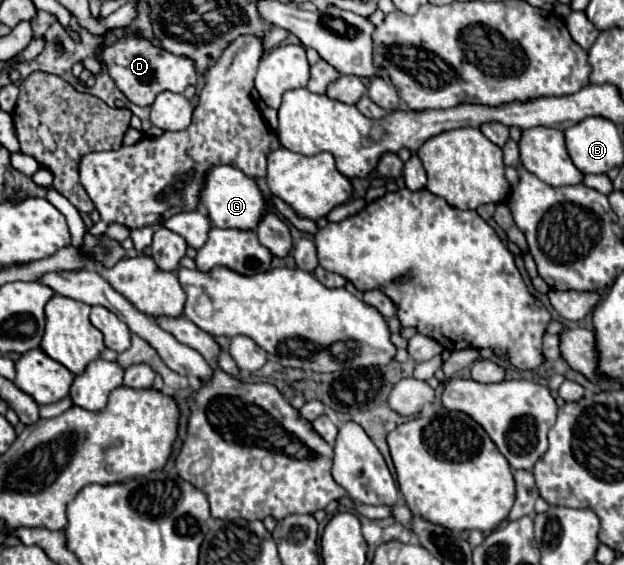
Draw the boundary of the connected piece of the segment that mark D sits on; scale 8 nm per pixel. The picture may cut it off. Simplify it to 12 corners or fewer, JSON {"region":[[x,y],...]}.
{"region":[[125,31],[101,47],[117,89],[149,107],[197,85],[195,61]]}

